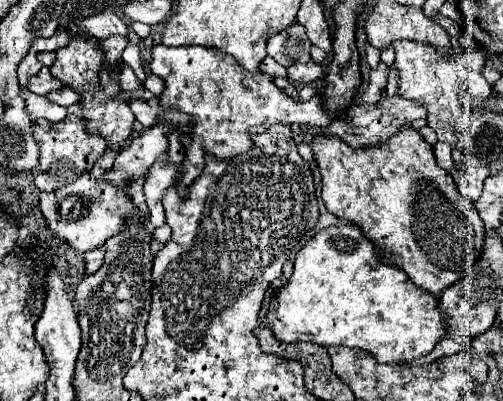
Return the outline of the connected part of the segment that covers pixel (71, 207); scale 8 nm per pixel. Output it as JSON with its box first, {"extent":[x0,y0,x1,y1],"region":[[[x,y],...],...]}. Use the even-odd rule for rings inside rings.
{"extent":[40,172,134,252],"region":[[[84,172],[76,182],[66,184],[58,190],[42,192],[40,210],[50,230],[80,252],[100,248],[108,238],[116,236],[116,232],[124,232],[128,220],[134,216],[134,204],[130,202],[126,192],[102,178],[92,178],[90,172]]]}

